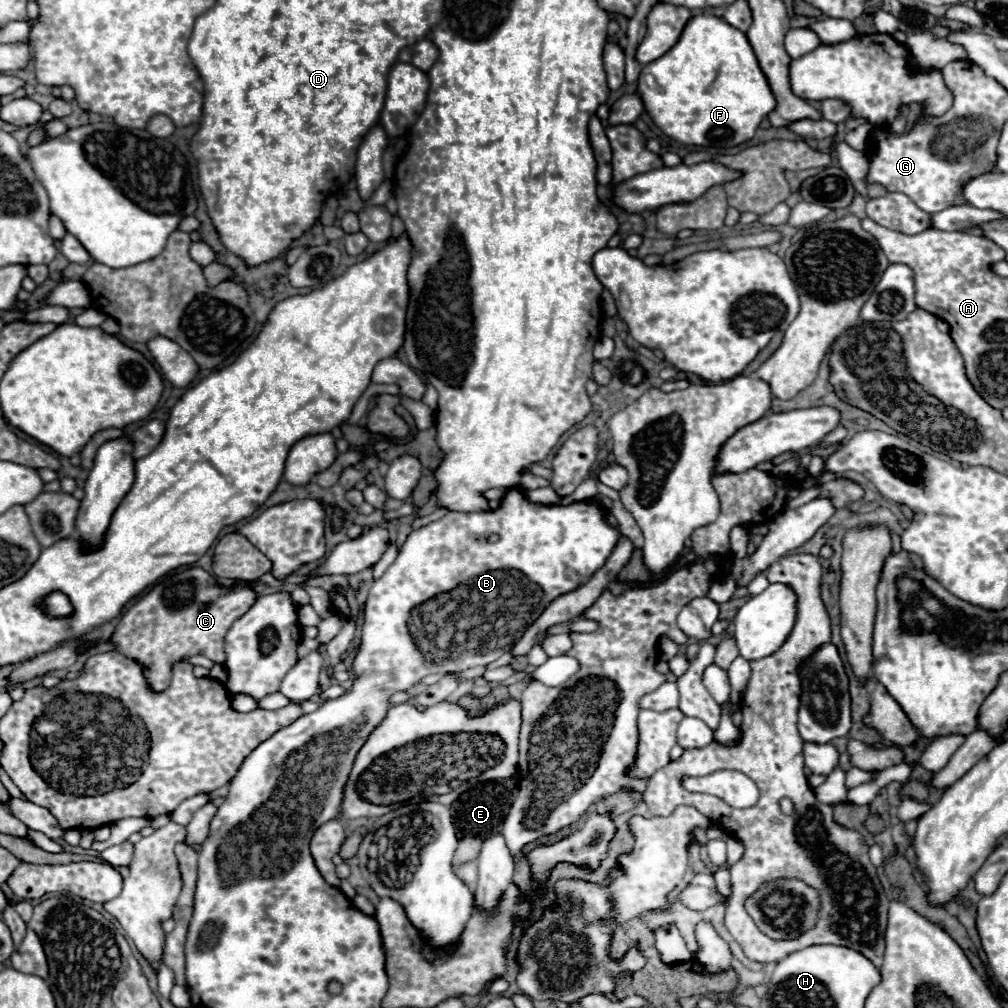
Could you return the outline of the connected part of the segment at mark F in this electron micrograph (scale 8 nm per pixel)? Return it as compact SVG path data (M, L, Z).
M706 13L692 15L678 43L642 67L638 95L646 113L668 137L684 145L716 149L752 139L760 121L776 107L748 37L722 17Z

